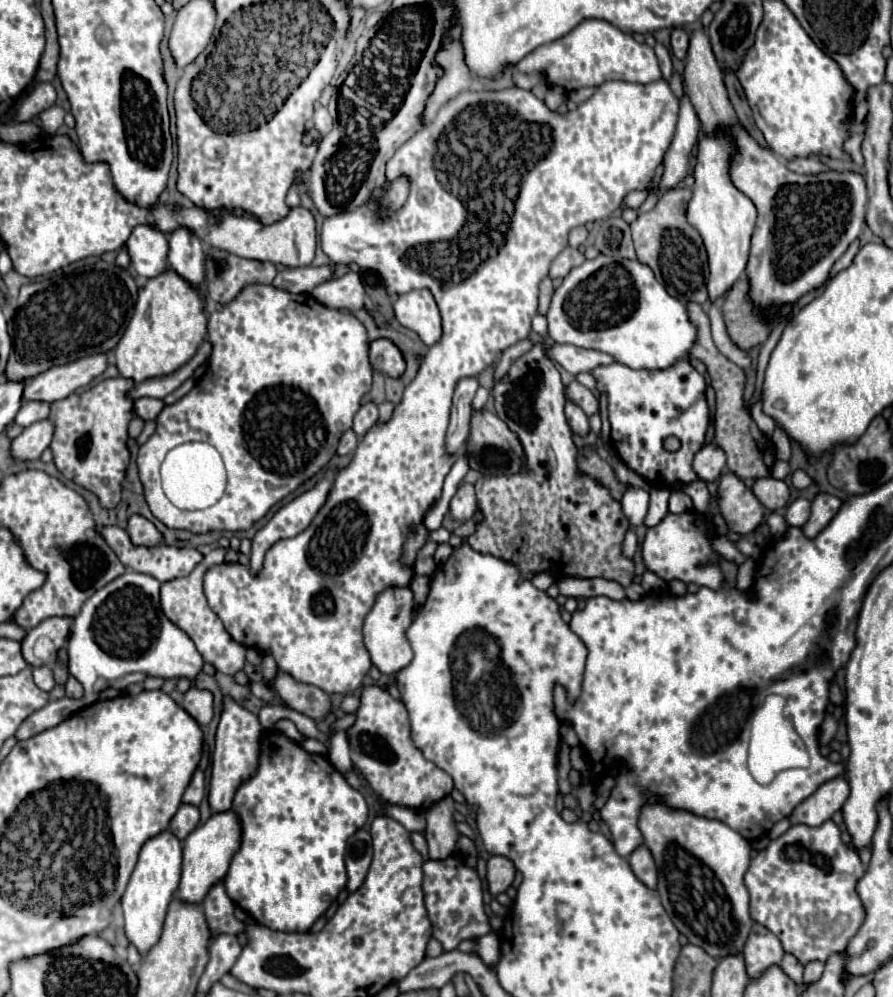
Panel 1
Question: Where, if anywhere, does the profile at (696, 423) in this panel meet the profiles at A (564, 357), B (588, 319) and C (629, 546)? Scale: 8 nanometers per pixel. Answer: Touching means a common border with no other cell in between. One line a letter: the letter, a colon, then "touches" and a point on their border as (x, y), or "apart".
A: touches (602, 365)
B: touches (647, 368)
C: apart

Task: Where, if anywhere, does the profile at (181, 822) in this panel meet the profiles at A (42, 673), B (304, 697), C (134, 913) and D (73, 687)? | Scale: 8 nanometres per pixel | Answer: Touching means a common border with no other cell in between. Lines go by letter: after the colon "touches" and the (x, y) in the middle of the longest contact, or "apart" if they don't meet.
A: apart
B: apart
C: touches (174, 835)
D: apart

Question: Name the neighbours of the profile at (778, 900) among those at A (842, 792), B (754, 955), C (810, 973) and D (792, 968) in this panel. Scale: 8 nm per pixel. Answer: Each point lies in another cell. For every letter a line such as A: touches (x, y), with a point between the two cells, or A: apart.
A: touches (809, 824)
B: touches (773, 933)
C: touches (814, 960)
D: touches (795, 957)

